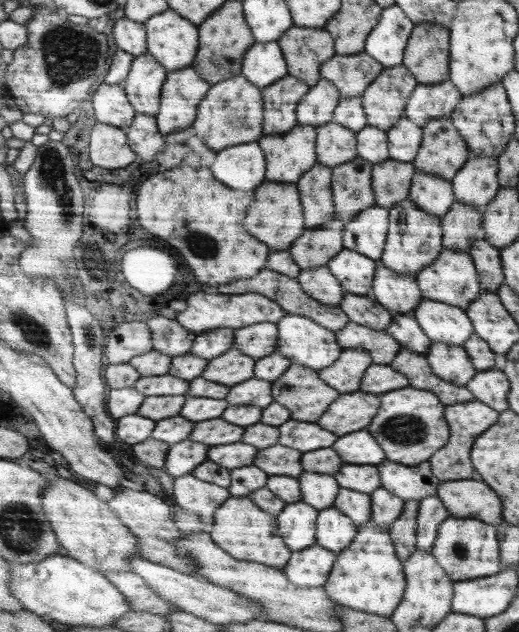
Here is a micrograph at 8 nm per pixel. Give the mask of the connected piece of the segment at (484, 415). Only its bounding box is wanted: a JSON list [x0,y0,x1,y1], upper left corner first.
[429,399,498,482]

